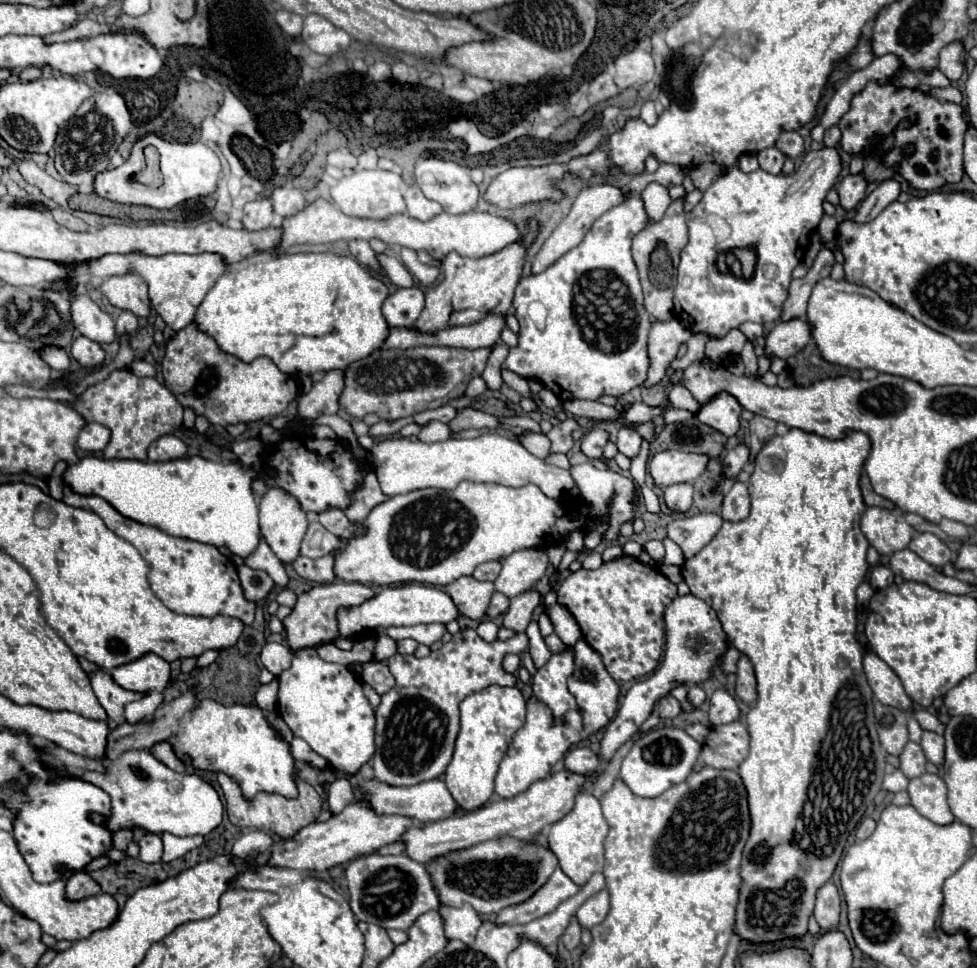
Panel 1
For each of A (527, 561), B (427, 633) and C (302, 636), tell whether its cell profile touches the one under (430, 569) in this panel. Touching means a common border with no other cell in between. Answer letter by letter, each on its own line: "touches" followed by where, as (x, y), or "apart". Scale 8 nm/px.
A: touches (524, 548)
B: apart
C: touches (356, 581)

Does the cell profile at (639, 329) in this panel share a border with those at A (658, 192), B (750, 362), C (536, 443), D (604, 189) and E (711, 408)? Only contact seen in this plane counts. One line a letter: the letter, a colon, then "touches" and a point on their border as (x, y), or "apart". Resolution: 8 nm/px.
A: touches (643, 208)
B: apart
C: apart
D: touches (583, 236)
E: apart

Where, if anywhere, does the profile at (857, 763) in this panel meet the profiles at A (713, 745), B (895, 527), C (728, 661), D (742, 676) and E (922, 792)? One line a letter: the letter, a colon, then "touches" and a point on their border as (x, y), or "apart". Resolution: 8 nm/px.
A: touches (741, 762)
B: touches (860, 528)
C: touches (736, 648)
D: touches (754, 673)
E: apart

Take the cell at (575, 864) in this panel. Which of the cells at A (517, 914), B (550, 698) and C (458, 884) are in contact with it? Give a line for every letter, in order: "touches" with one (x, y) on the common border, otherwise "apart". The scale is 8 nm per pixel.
A: touches (569, 877)
B: apart
C: touches (553, 854)

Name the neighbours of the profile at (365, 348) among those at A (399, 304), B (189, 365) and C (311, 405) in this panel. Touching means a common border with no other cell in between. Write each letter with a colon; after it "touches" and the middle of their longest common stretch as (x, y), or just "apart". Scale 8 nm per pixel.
A: touches (381, 310)
B: touches (237, 357)
C: touches (334, 369)

